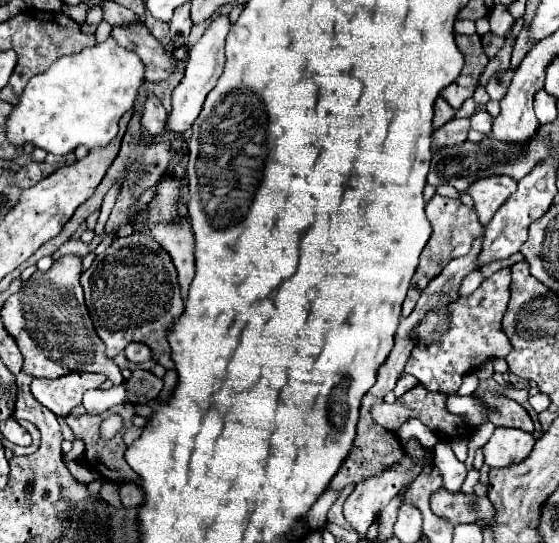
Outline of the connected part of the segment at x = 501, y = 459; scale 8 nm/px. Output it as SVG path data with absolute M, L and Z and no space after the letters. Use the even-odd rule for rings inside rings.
M495 429L487 445L483 445L485 463L495 469L509 467L509 463L519 463L521 459L527 459L533 443L535 437L521 429Z

